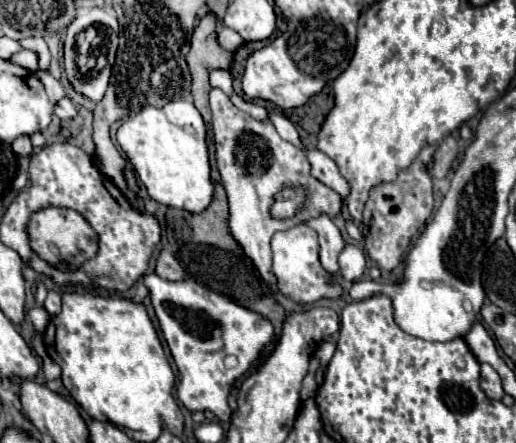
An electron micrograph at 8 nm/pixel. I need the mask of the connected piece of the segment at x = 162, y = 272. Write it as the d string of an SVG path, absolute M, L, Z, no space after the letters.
M168 250L160 252L160 258L156 260L156 274L166 280L184 280L184 268Z

